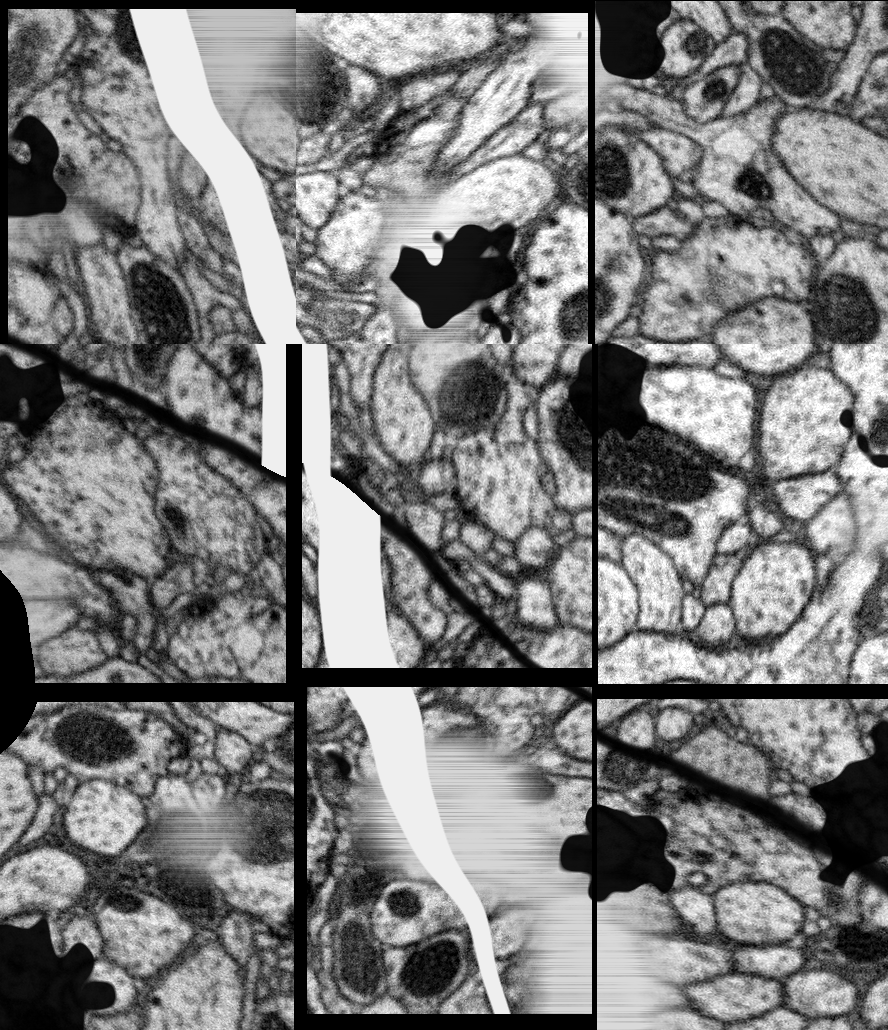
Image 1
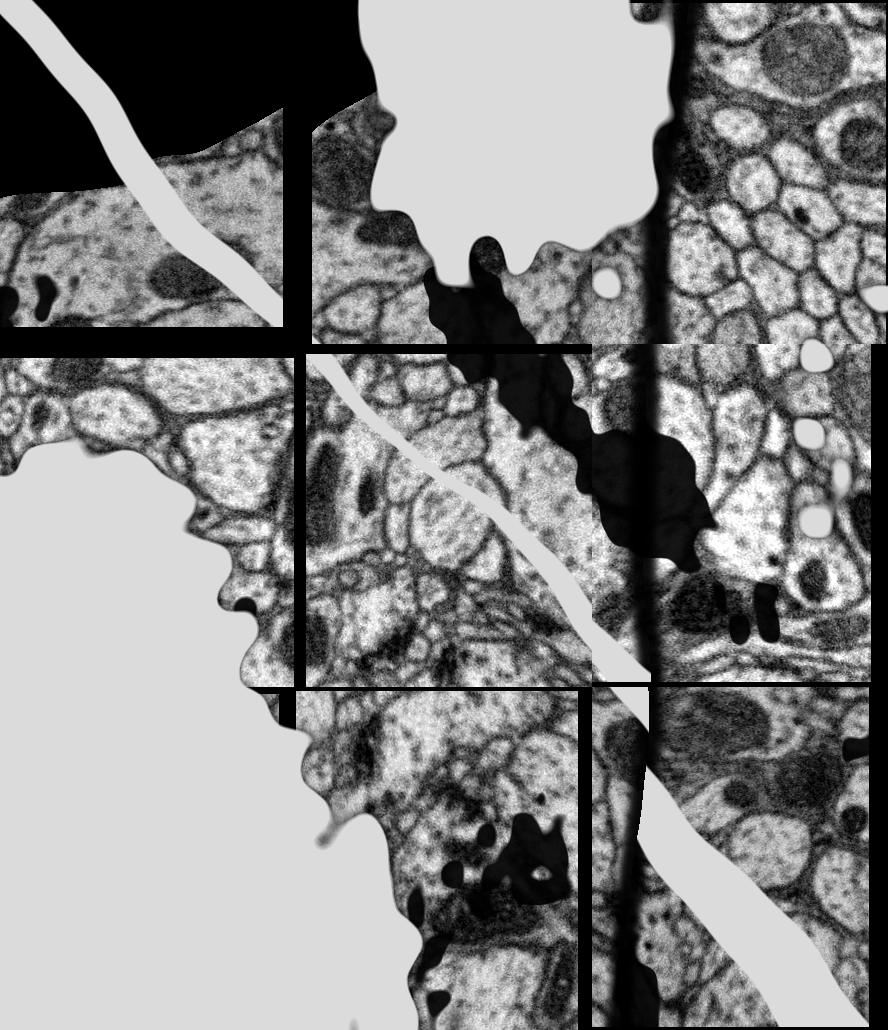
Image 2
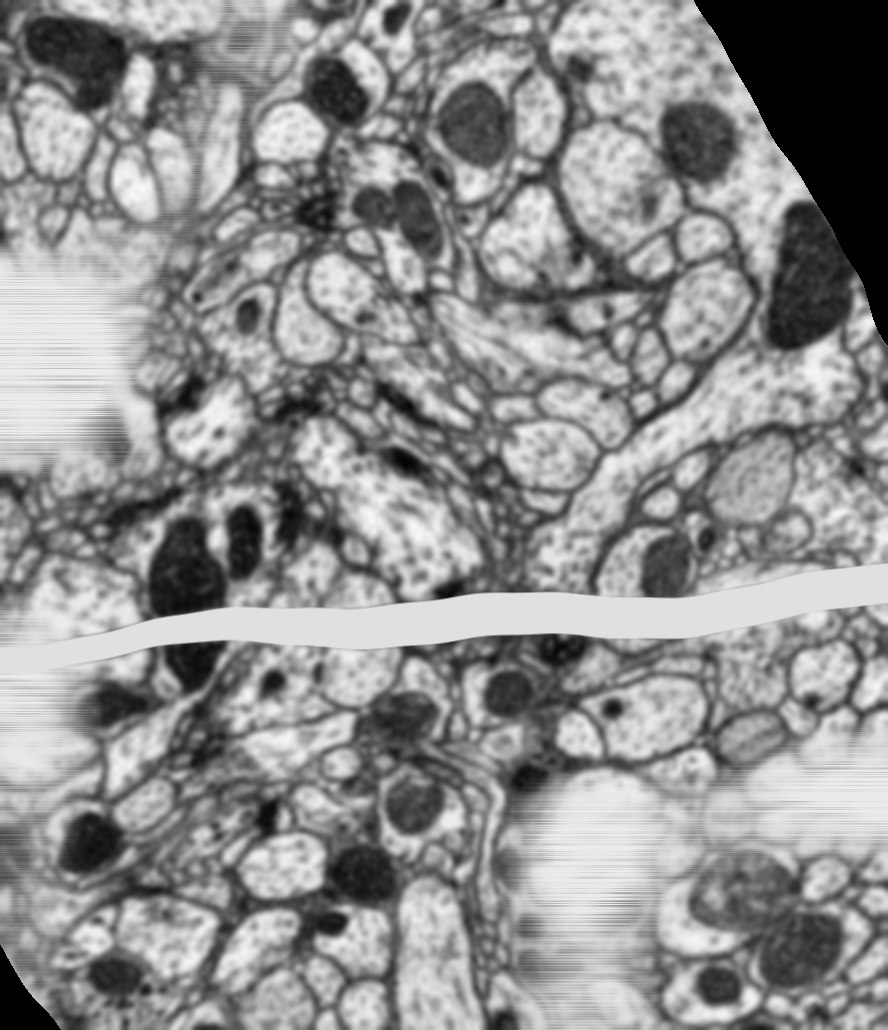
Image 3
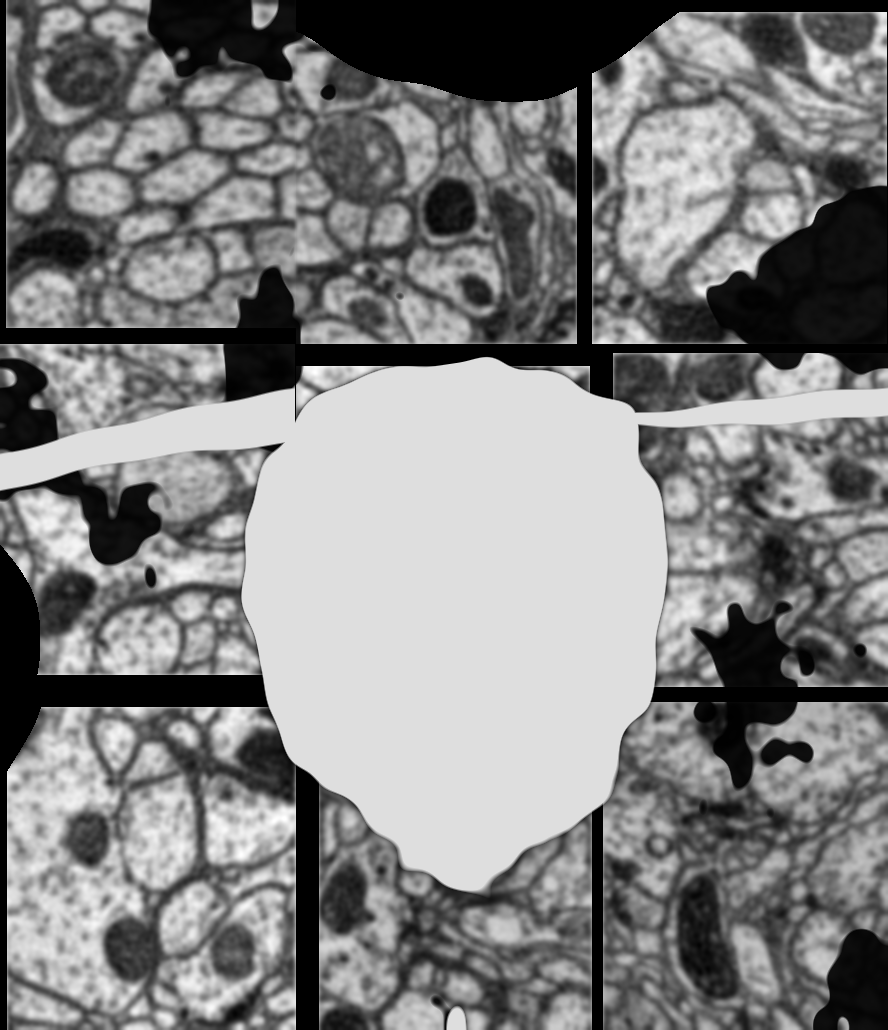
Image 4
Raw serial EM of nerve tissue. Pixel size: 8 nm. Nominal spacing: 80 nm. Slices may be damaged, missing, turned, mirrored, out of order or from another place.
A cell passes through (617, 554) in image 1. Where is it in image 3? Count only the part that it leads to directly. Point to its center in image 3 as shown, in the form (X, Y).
(505, 407)

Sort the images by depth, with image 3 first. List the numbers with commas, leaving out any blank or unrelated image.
3, 2, 4, 1

